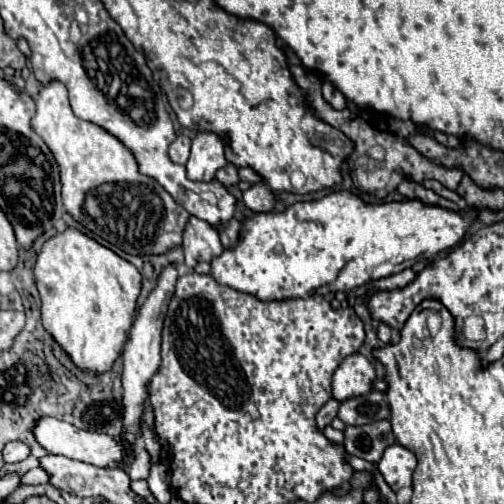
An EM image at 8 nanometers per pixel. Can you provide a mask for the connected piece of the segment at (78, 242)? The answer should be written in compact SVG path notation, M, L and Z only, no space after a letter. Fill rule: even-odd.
M67 228L65 232L49 238L35 264L35 280L41 296L41 324L63 348L71 362L93 376L111 370L117 356L123 352L129 338L129 330L135 318L137 296L141 292L141 274L127 260L113 254L109 248L93 242L85 234Z

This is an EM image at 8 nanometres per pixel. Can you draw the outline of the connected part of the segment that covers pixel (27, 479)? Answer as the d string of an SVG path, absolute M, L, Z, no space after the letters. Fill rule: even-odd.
M33 468L21 476L21 484L25 484L25 486L27 484L37 486L37 484L47 484L47 482L49 482L49 478L45 478L45 470L41 470L41 468Z

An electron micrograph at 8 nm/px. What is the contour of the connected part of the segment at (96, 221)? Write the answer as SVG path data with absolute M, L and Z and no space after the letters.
M61 82L43 86L35 102L37 112L31 126L59 164L63 206L75 222L107 244L135 256L159 256L181 246L181 234L191 214L183 206L177 206L153 178L137 170L133 154L117 138L91 122L81 122L73 114Z

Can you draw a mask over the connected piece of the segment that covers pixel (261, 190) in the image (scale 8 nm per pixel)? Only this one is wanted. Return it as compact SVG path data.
M257 182L253 184L249 190L243 192L243 204L251 210L251 212L269 212L275 204L275 196L273 192L265 186L265 182Z

